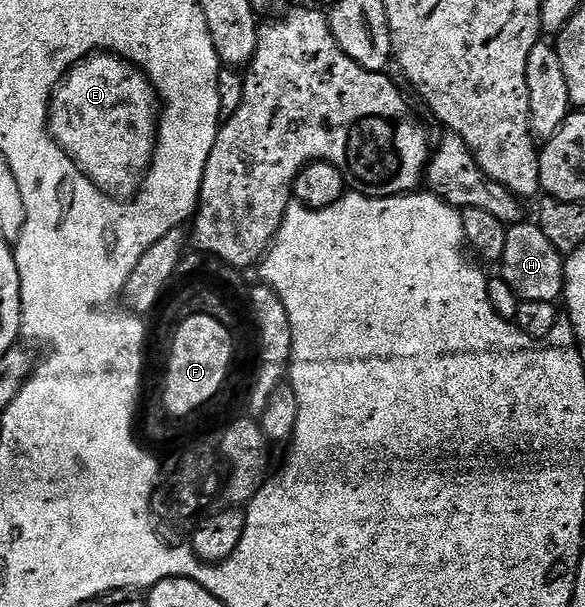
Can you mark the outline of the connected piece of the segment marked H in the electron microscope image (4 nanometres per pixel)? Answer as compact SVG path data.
M537 223L512 224L507 227L506 233L508 234L508 243L504 246L504 258L500 261L501 279L506 280L508 286L512 286L512 290L518 295L519 301L546 303L561 301L566 287L563 253L558 252L556 246L552 246L552 242L548 242L548 238L544 238L544 230L540 230Z

